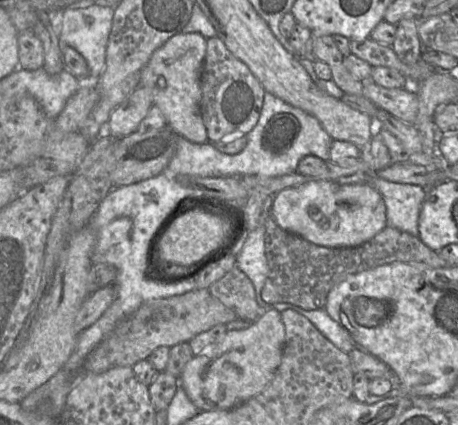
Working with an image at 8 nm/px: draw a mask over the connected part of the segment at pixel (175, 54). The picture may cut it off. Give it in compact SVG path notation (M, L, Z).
M178 32L167 39L150 56L140 74L140 85L147 87L156 105L166 118L167 126L193 143L208 141L201 111L201 72L207 39L198 32Z

